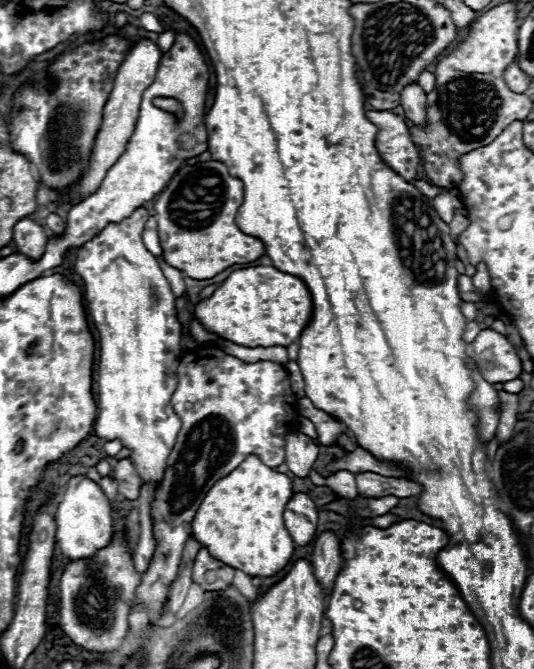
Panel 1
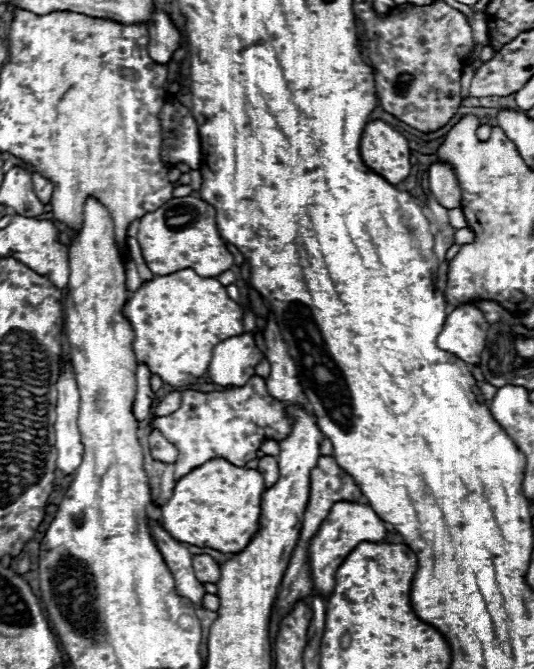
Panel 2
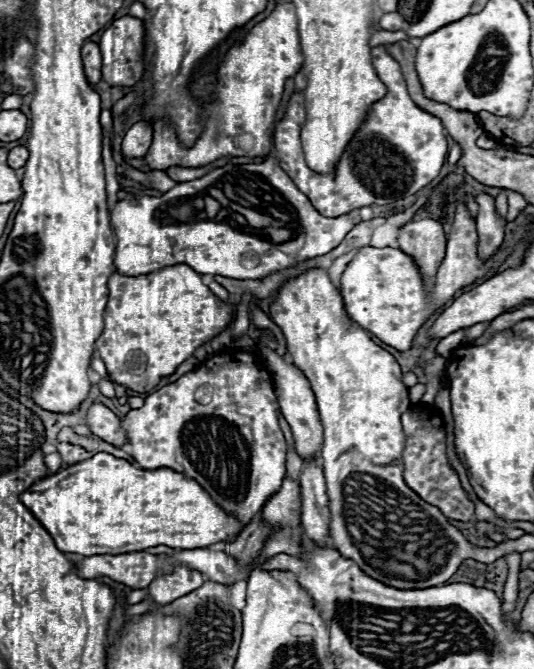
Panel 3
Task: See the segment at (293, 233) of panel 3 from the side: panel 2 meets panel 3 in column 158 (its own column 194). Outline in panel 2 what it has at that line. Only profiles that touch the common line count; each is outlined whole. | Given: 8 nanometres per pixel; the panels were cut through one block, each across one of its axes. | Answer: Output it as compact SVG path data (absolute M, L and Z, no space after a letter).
M182 196L168 200L156 212L146 214L138 226L142 256L154 276L166 276L184 268L194 268L202 278L216 278L230 270L234 256L228 252L216 228L216 210L202 198Z

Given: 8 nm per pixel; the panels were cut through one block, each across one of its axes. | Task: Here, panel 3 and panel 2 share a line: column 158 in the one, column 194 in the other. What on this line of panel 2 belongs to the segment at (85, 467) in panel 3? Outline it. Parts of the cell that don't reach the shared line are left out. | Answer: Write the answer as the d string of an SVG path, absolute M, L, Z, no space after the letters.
M224 458L208 460L182 476L174 486L168 504L160 506L164 530L182 544L238 554L260 528L260 502L264 490L266 486L258 470L234 466Z

